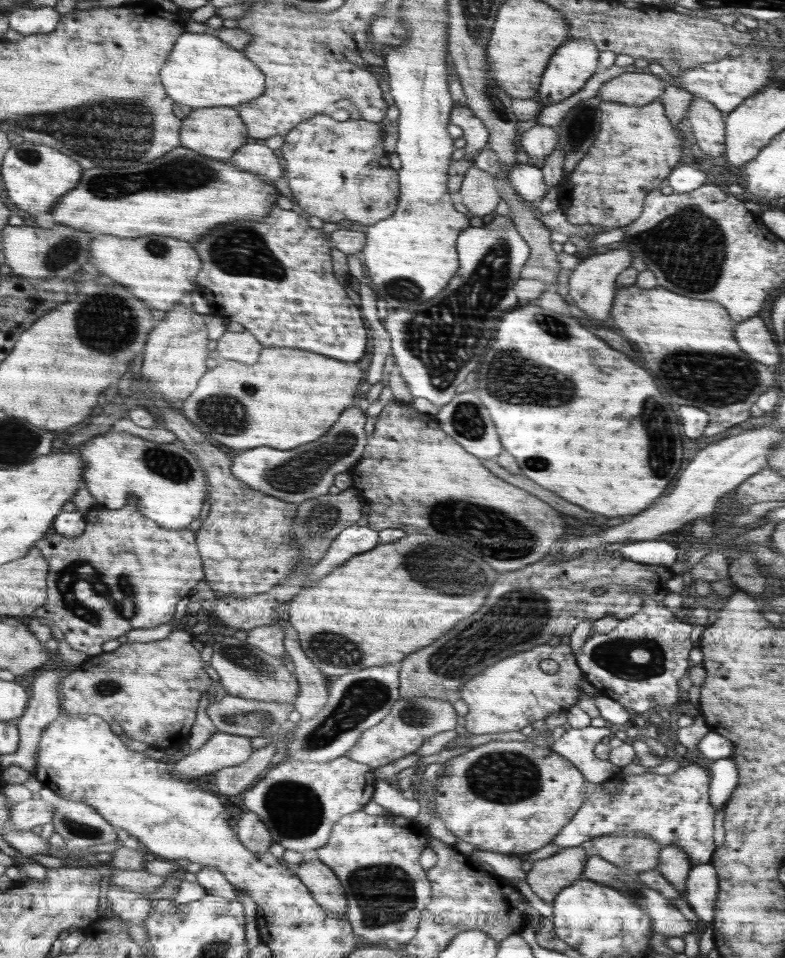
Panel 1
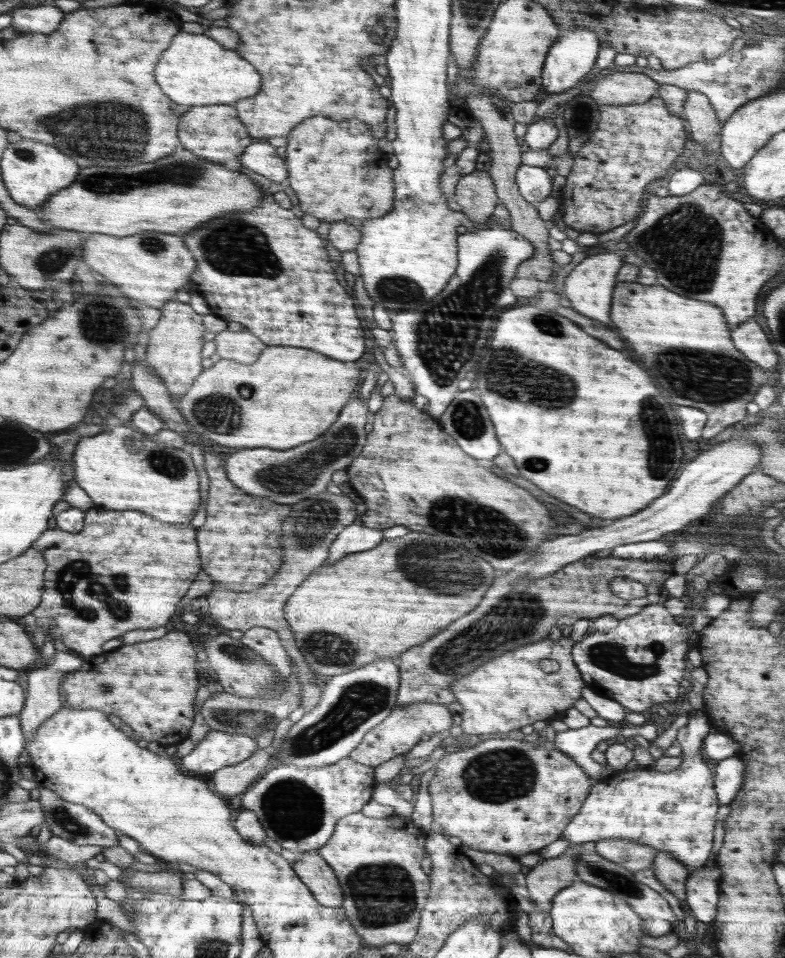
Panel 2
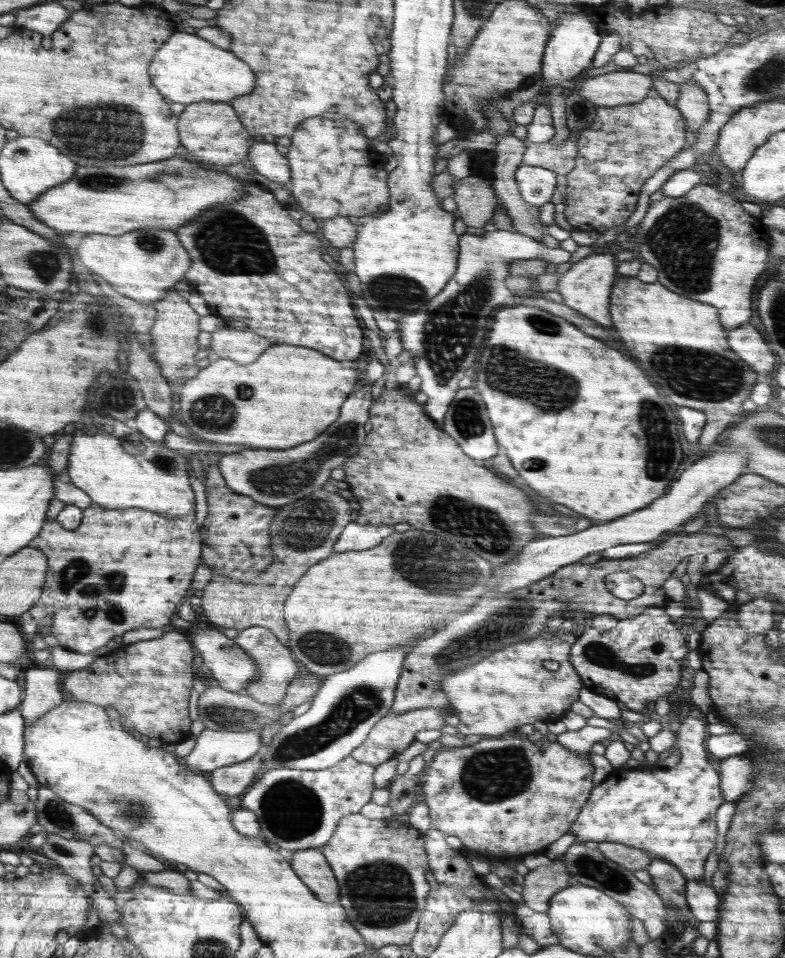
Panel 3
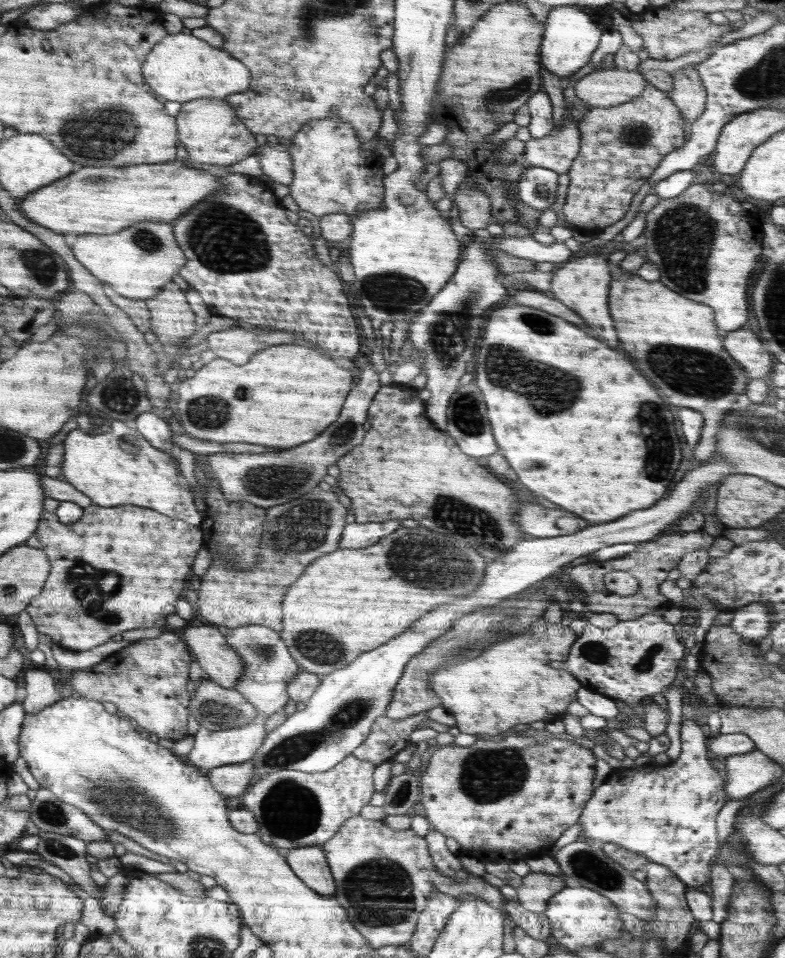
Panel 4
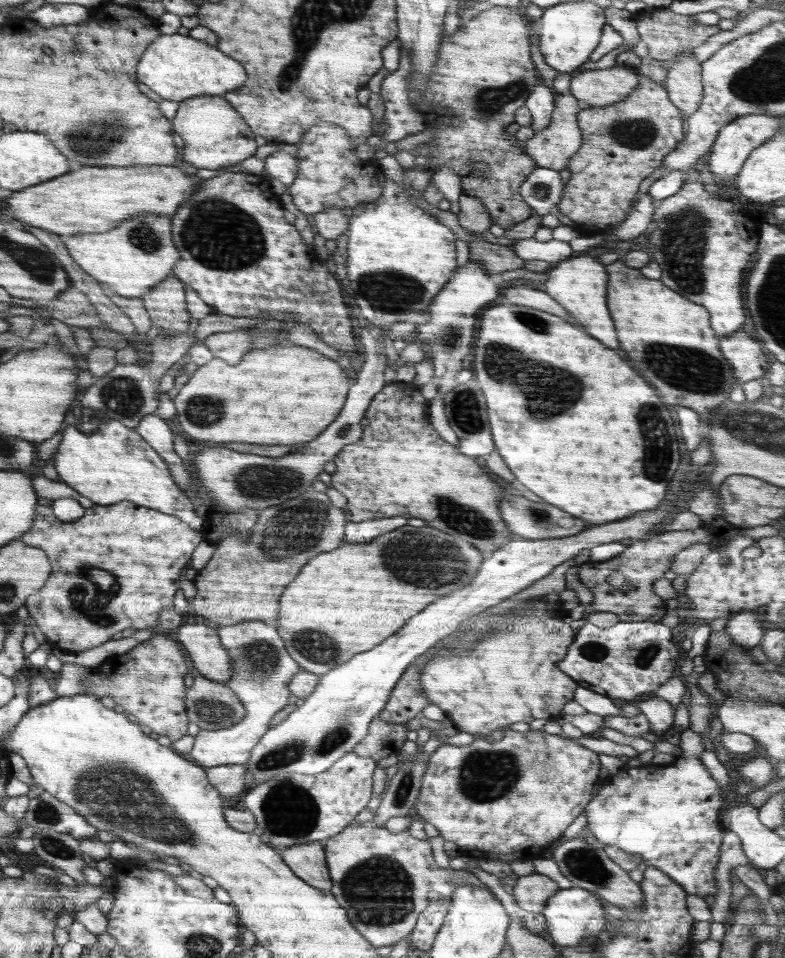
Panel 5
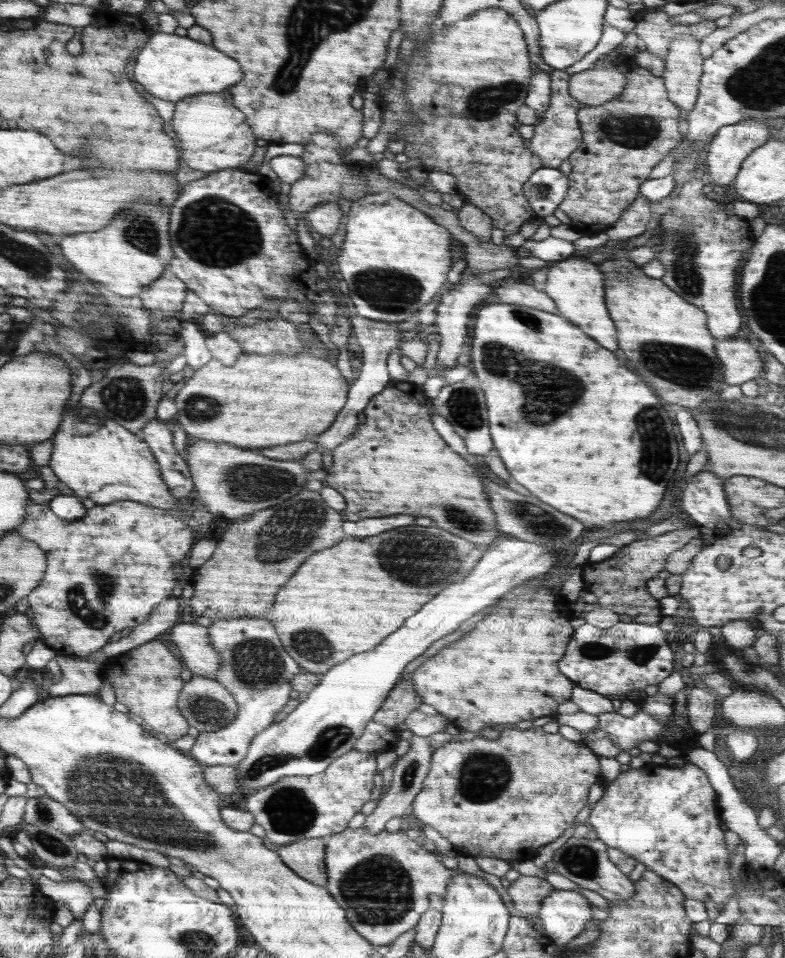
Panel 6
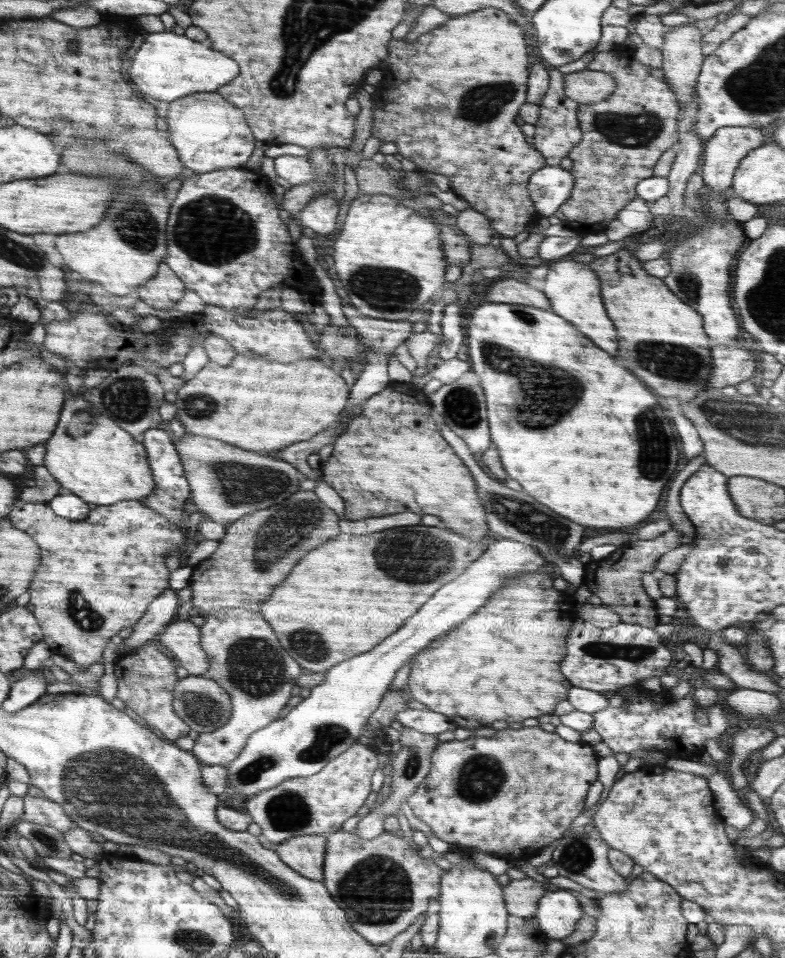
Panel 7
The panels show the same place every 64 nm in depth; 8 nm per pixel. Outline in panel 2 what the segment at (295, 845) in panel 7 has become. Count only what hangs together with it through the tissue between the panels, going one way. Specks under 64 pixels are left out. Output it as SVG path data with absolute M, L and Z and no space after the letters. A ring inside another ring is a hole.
M317 849L298 854L298 860L291 865L298 878L312 891L318 904L334 908L341 906L344 899L341 886L333 869Z

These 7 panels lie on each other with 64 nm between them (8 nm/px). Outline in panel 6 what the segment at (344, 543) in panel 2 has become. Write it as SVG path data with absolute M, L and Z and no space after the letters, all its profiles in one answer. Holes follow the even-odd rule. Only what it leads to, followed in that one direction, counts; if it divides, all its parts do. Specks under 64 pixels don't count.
M398 514L382 518L365 518L358 522L343 521L343 531L345 536L355 538L366 538L376 536L390 529L405 527L415 524L416 517L408 514Z

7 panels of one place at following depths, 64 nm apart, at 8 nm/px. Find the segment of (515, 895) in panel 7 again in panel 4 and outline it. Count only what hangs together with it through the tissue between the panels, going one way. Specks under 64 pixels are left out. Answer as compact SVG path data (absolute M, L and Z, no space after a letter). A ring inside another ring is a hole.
M533 872L521 877L517 900L530 912L544 912L547 902L565 887L564 876Z

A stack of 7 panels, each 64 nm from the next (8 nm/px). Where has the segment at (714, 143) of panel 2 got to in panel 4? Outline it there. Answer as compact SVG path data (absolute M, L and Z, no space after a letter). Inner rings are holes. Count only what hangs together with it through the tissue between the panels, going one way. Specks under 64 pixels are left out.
M695 64L672 74L673 89L670 98L688 124L698 120L705 109L707 92Z

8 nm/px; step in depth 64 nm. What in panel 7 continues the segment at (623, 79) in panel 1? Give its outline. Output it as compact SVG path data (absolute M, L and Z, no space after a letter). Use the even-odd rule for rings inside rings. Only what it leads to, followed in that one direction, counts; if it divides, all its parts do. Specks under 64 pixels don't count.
M580 68L564 75L563 87L568 98L580 104L596 104L614 92L616 81L607 72Z

